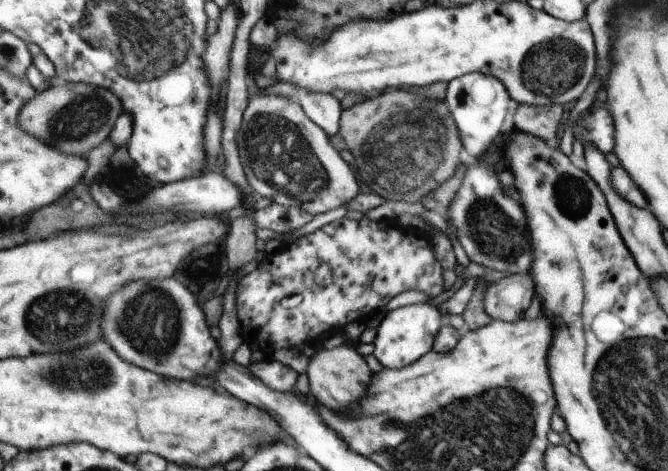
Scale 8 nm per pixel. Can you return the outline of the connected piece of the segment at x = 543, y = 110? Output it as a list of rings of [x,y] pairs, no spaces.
[[[517,103],[513,114],[513,128],[536,137],[543,136],[543,140],[547,140],[555,147],[561,114],[563,114],[561,105],[537,106]]]

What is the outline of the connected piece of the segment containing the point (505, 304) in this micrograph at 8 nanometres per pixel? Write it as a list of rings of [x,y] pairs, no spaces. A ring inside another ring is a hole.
[[[525,273],[510,275],[484,287],[485,311],[492,319],[519,320],[533,298],[533,282]]]

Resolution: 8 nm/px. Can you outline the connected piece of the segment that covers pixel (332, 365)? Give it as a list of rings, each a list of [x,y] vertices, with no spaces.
[[[347,345],[336,346],[330,349],[313,349],[309,353],[309,362],[306,368],[309,390],[308,394],[315,396],[321,404],[327,404],[327,408],[347,408],[353,406],[359,399],[365,396],[369,384],[371,372],[367,363],[353,347]]]

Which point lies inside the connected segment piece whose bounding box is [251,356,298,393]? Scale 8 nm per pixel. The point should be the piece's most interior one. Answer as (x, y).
(279, 377)

